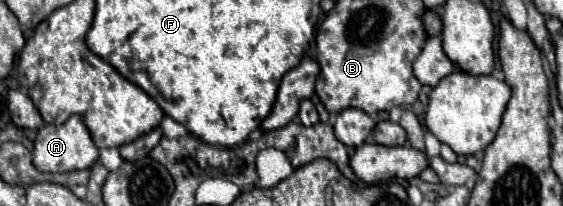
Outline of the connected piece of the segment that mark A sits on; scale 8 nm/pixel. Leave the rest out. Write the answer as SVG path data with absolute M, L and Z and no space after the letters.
M72 115L62 125L44 125L34 141L34 167L38 171L64 173L76 169L90 169L98 159L98 147L94 145L88 127L80 119L80 115Z

